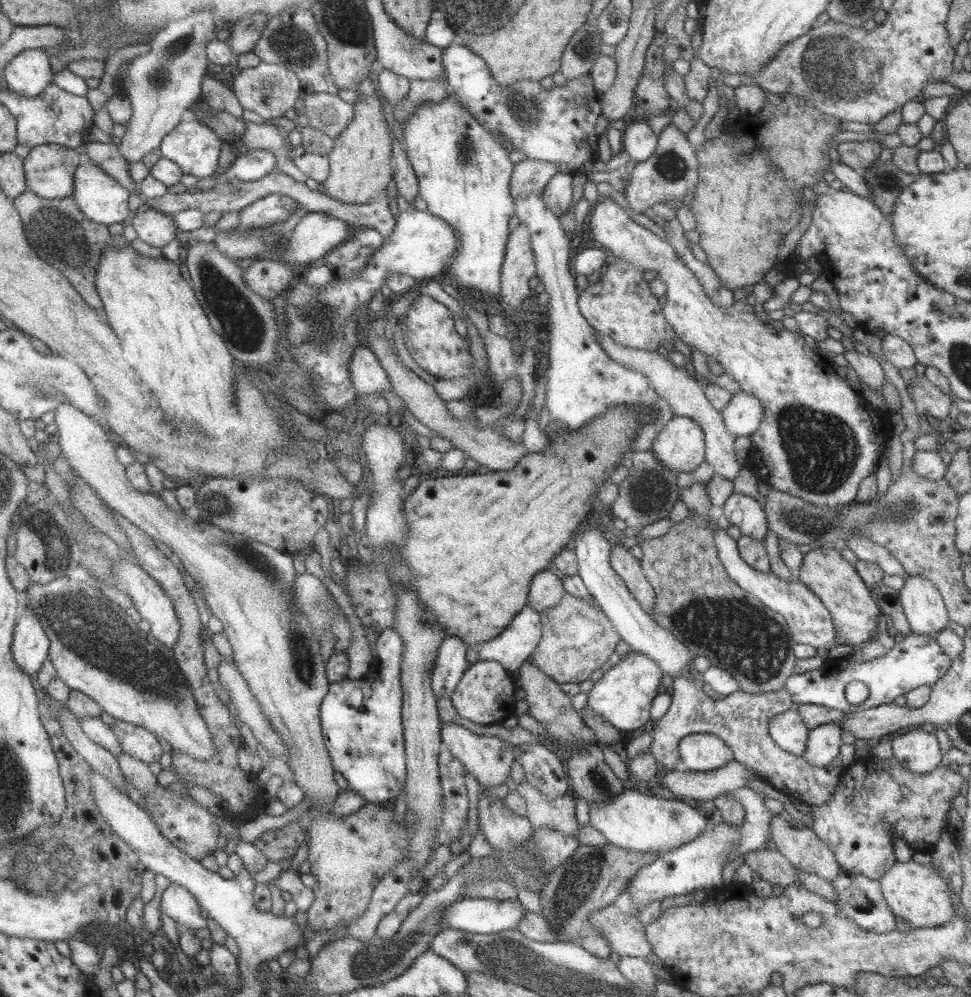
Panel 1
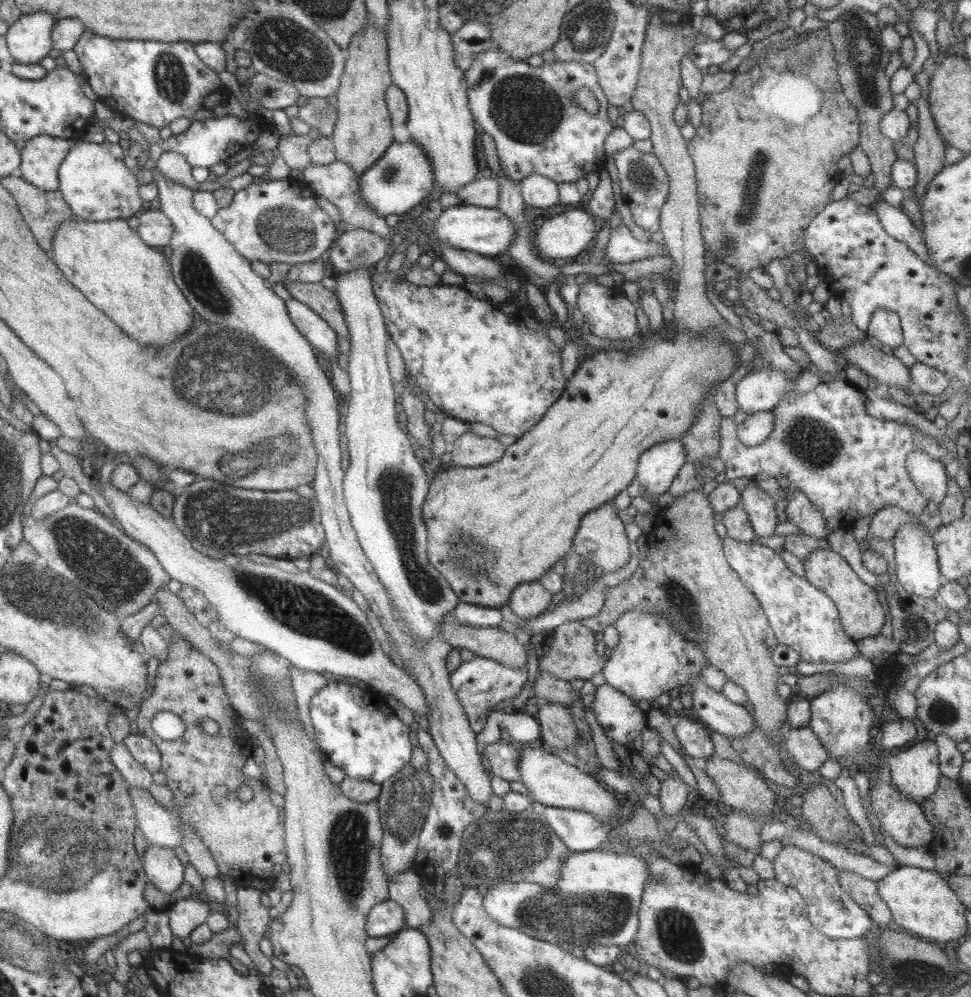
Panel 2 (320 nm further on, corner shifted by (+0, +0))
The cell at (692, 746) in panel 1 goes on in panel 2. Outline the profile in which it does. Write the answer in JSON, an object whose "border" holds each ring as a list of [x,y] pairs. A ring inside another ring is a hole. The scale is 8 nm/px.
{"border":[[[678,717],[673,725],[673,731],[679,745],[693,760],[697,758],[705,760],[714,756],[709,732],[697,719]]]}

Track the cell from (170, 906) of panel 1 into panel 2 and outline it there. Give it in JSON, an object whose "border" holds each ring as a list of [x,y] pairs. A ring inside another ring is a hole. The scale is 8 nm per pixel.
{"border":[[[149,843],[141,856],[142,870],[149,884],[160,892],[176,892],[183,883],[184,867],[175,856],[173,849]]]}

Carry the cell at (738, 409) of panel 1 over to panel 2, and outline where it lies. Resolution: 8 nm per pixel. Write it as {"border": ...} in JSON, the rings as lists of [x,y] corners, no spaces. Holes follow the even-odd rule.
{"border":[[[763,367],[749,371],[735,386],[735,400],[738,408],[751,413],[772,411],[787,393],[787,378],[783,371],[773,367]]]}

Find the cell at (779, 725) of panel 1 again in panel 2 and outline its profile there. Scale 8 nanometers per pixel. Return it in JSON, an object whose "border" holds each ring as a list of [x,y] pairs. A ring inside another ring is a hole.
{"border":[[[808,726],[789,729],[784,734],[783,746],[799,770],[815,772],[828,760],[827,752]]]}

